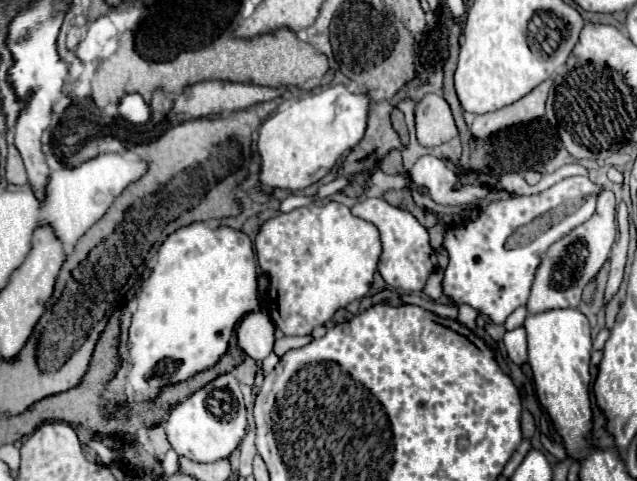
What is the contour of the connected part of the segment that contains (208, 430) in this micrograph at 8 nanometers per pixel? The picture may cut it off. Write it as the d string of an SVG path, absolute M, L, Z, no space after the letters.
M224 374L194 392L194 396L172 408L170 416L166 418L166 430L178 456L204 464L230 458L246 434L246 406L238 380L232 374Z

